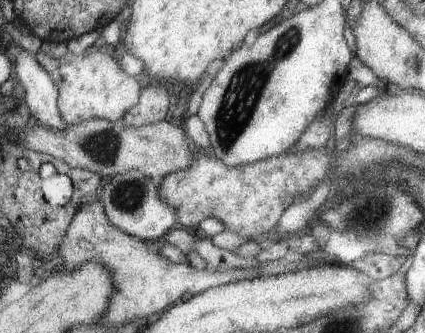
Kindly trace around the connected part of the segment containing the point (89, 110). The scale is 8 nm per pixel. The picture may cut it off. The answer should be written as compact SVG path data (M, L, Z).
M37 51L33 57L49 74L57 88L56 108L65 125L78 124L93 118L117 122L139 101L142 93L143 83L139 83L139 79L134 79L132 75L127 75L111 54L93 52L86 57L75 57L67 52L59 59L52 59Z

